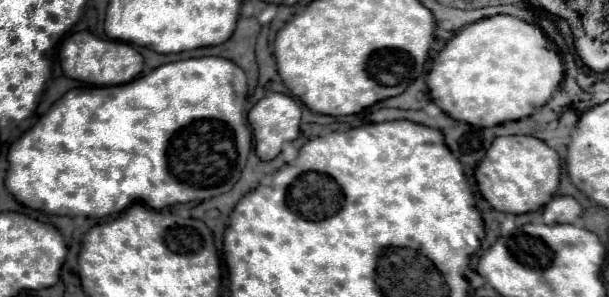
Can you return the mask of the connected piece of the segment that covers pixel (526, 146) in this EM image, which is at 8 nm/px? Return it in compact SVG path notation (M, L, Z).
M528 135L496 137L476 167L476 183L484 199L502 213L530 213L544 207L558 189L560 157L544 141Z

